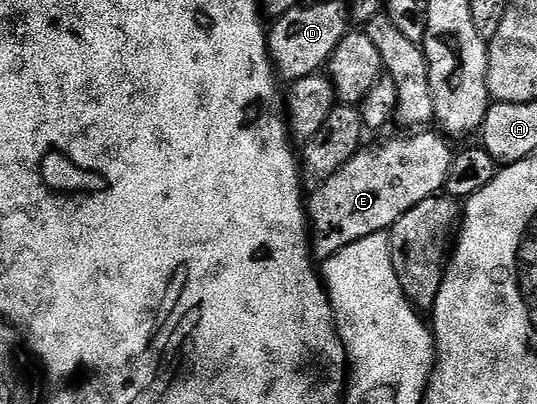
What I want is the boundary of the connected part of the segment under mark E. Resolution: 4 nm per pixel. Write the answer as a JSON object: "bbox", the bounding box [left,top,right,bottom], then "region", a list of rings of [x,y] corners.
{"bbox":[305,131,455,262],"region":[[[411,131],[408,132],[411,133],[408,137],[391,137],[380,145],[360,148],[340,170],[334,171],[329,179],[325,179],[325,183],[313,190],[305,208],[310,229],[309,245],[320,262],[329,260],[337,255],[337,251],[362,241],[369,235],[387,233],[395,226],[397,219],[405,215],[405,211],[444,192],[449,167],[455,161],[455,153],[450,145],[452,142],[442,132],[427,132],[431,131]]]}

